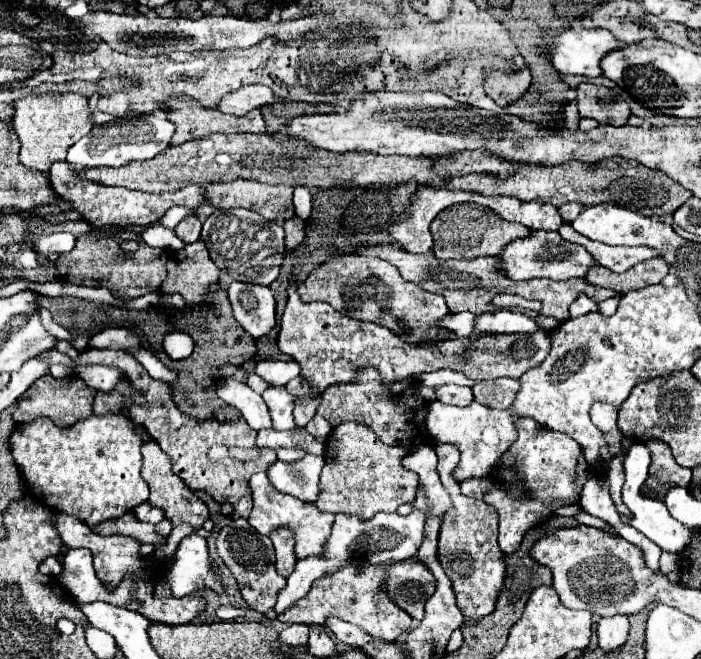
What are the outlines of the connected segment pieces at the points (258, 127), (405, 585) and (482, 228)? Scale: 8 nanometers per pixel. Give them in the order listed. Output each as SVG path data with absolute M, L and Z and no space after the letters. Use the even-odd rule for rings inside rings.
M186 94L168 96L164 106L166 106L166 118L176 124L176 132L174 132L172 140L170 140L170 146L182 144L186 140L206 138L206 136L210 136L214 132L254 132L254 134L262 134L264 132L264 118L262 118L260 110L252 110L246 116L230 116L230 114L220 112L218 108L206 108L198 100L190 98Z
M396 562L390 568L390 578L386 580L388 596L394 598L402 610L412 618L424 618L424 604L434 594L436 582L434 574L422 566L422 562Z
M462 202L454 204L446 210L442 210L430 224L432 238L434 238L434 256L440 260L452 260L452 258L478 258L478 256L498 256L502 250L518 240L526 238L532 230L516 224L516 222L506 222L504 218L498 218L492 210L486 210L484 206Z

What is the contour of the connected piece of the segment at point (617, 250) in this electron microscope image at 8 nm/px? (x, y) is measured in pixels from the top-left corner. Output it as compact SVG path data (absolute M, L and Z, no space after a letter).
M562 224L558 234L568 242L582 244L600 266L610 268L612 272L626 272L632 266L656 256L656 252L652 248L648 248L648 246L632 246L632 248L628 248L628 246L606 246L606 244L590 242L588 238L582 238L582 234L568 232L568 224Z

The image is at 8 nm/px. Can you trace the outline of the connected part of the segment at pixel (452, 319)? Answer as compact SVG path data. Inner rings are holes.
M460 312L460 314L448 314L448 318L444 318L440 324L448 330L452 330L456 336L468 336L474 328L476 316L470 312Z

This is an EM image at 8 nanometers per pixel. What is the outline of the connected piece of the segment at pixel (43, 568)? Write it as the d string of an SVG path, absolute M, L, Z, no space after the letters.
M50 556L40 564L39 570L42 574L58 576L62 571L62 566L56 557Z

